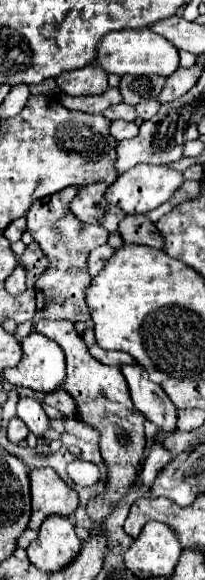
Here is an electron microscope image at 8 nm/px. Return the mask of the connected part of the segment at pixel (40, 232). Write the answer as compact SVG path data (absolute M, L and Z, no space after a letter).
M62 189L52 197L44 197L28 209L28 233L40 245L42 253L48 257L46 271L38 277L34 291L36 291L36 313L32 319L32 331L40 319L68 319L76 321L90 321L90 313L86 307L86 289L90 285L90 273L86 269L86 259L94 247L100 247L108 239L108 231L100 225L84 225L72 217L68 209L70 201L78 189Z

